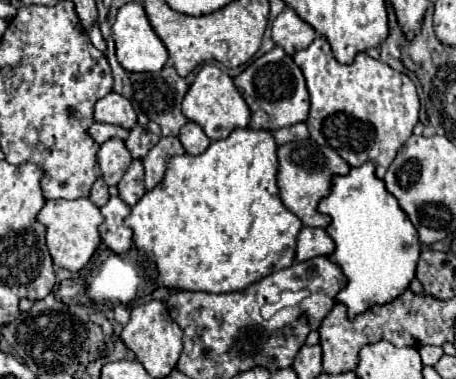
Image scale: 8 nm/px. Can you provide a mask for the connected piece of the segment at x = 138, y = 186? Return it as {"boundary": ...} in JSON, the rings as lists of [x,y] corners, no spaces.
{"boundary":[[[133,160],[129,170],[125,172],[123,180],[119,182],[119,196],[129,204],[135,206],[137,200],[145,194],[145,186],[143,186],[143,178],[145,178],[145,168],[141,160]]]}

